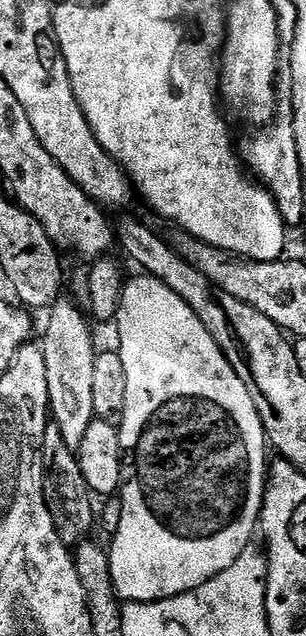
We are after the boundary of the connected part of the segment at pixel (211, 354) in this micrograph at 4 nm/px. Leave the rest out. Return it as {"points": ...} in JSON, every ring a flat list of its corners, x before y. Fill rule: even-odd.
{"points":[[138,275,126,282,123,287,123,298,119,304,119,346,117,352,121,363,125,363,125,411,123,420,119,422,119,442,123,452,123,479,121,482,121,494,123,493,123,506,119,509,119,526,115,529,115,538,109,544,109,556,111,558,111,574,113,575,113,587,115,595,120,602,133,601,164,601,170,597,176,597,182,593,193,591,209,579,221,575,242,553,252,544,251,536,256,536,257,526,261,521,263,511,263,491,265,478,269,473,269,442,267,433,263,430,261,415,257,407,253,407,253,399,249,396,249,387,241,383,241,375,233,371,229,359,221,351,221,347,209,335,205,323,197,319,193,307,177,295,161,279]]}

